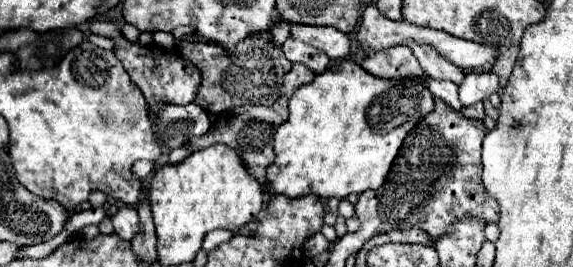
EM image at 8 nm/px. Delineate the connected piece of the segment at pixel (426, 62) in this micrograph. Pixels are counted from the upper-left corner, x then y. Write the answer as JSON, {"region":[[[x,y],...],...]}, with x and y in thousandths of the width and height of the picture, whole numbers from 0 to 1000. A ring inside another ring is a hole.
{"region":[[[714,169],[714,184],[724,199],[735,258],[745,273],[745,288],[766,296],[766,303],[791,303],[794,318],[805,318],[805,303],[812,296],[808,258],[794,251],[780,221],[766,213],[759,199],[759,184],[745,184],[745,169]]]}

